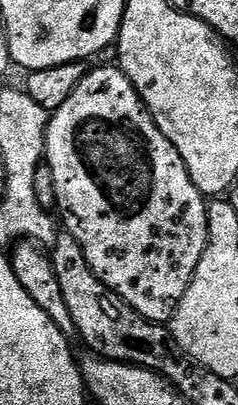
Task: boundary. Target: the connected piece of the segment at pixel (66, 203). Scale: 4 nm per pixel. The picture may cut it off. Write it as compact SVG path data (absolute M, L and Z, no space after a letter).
M112 66L92 68L75 85L75 93L50 114L44 162L47 175L49 171L53 178L53 195L61 206L60 222L63 227L65 222L64 230L79 241L93 272L145 319L168 324L209 244L209 203L191 181L191 173L187 173L175 145L159 133L129 78L120 66Z

